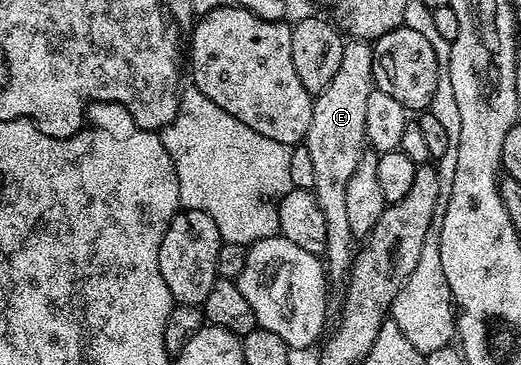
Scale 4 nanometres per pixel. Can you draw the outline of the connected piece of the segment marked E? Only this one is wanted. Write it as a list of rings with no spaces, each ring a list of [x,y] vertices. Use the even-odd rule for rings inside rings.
[[[354,39],[344,44],[341,63],[333,74],[333,80],[311,102],[313,115],[309,119],[309,131],[305,138],[309,159],[313,159],[313,192],[321,207],[321,215],[325,215],[327,242],[323,253],[329,293],[335,299],[342,298],[353,260],[353,238],[345,207],[345,187],[349,187],[349,178],[365,152],[365,106],[369,104],[369,95],[373,88],[371,46],[372,42]]]

